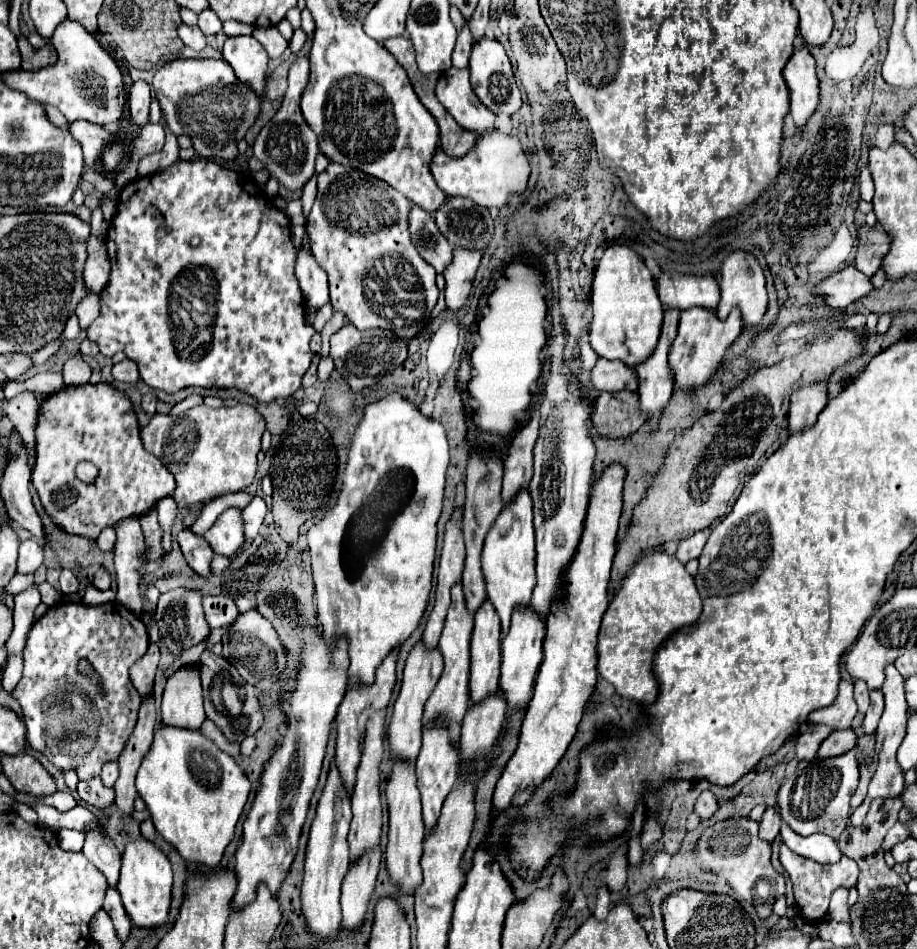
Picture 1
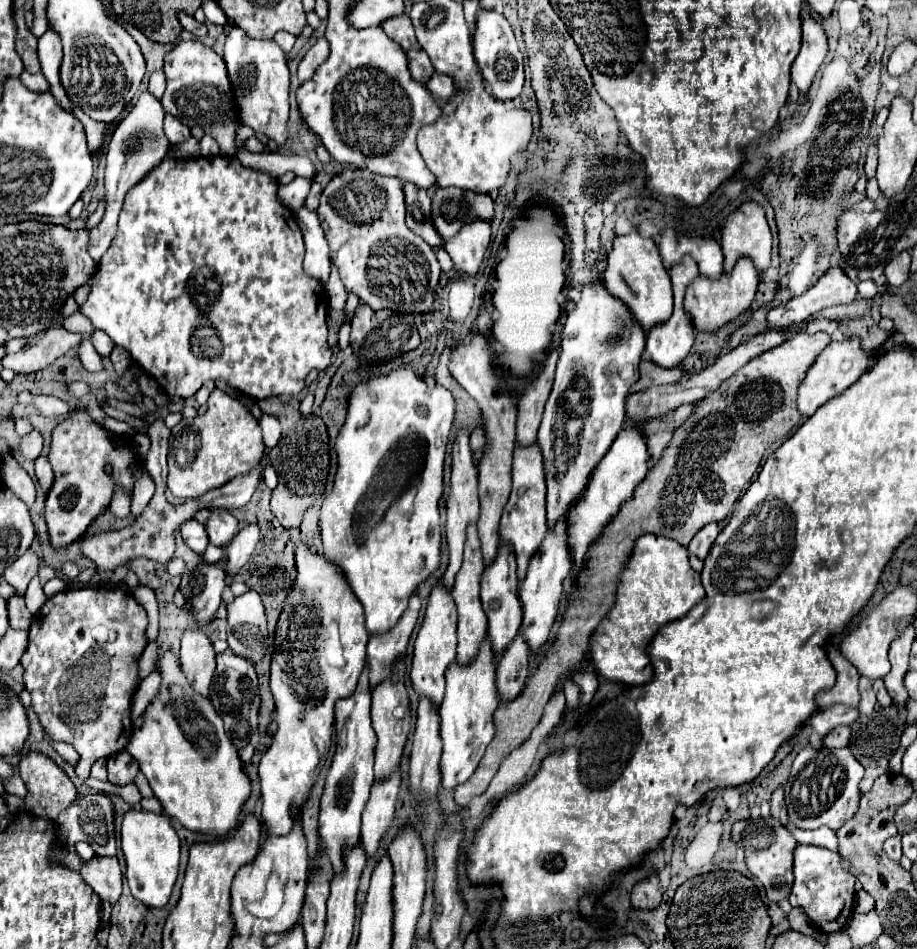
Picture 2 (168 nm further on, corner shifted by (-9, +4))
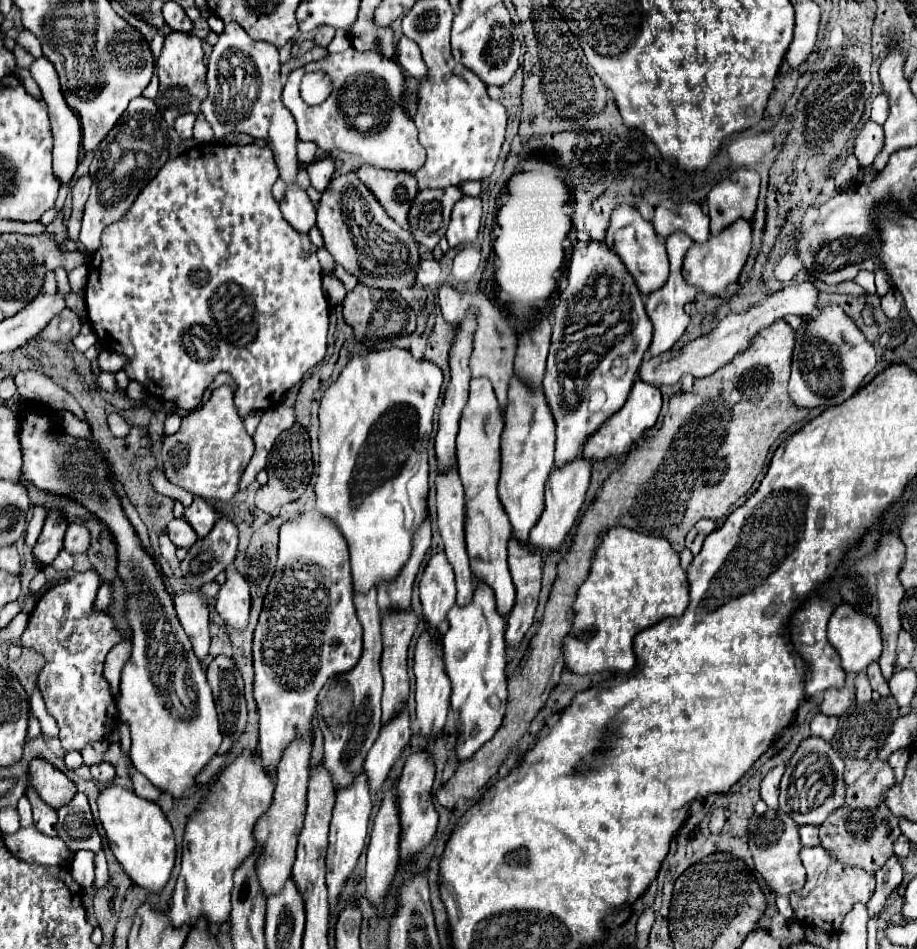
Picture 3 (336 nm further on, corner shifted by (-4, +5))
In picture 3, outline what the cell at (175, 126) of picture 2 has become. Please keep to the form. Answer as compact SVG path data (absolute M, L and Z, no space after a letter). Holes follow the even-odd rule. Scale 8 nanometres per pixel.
M193 112L183 114L183 116L179 116L179 118L175 120L175 130L177 130L177 134L181 136L181 140L193 138L193 124L195 124L195 120L197 120L197 116L195 116Z

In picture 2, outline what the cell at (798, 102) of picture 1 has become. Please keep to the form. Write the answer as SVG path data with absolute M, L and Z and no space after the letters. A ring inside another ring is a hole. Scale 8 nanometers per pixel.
M806 19L802 33L802 49L792 63L792 81L796 83L800 93L810 91L810 85L826 57L826 51L828 43L824 29L814 19Z

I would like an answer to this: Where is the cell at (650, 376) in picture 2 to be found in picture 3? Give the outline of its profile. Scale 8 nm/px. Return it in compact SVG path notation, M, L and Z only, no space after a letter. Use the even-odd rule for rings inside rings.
M805 282L805 284L797 284L797 286L787 286L787 288L771 294L771 296L767 296L763 302L753 304L745 312L727 314L717 324L717 328L713 328L709 334L703 334L697 340L689 342L681 350L671 350L671 352L665 352L663 356L655 356L655 358L645 360L641 364L641 368L639 368L639 378L645 380L645 382L663 386L663 384L675 384L675 382L679 382L679 378L683 374L689 374L693 378L703 378L707 374L713 374L719 366L727 364L729 360L733 360L733 356L741 354L749 346L749 340L761 328L769 326L773 320L779 320L779 318L783 318L787 314L811 316L811 312L815 310L815 306L817 306L817 288L813 284Z

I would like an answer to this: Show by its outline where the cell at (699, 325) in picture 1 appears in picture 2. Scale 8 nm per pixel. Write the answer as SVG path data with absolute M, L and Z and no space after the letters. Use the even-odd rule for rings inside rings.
M740 259L730 277L722 275L718 281L706 281L706 279L698 277L692 285L688 285L686 299L684 299L684 305L690 315L694 331L712 335L712 333L720 331L724 325L742 317L750 309L750 303L756 297L756 287L758 287L758 275L756 275L756 269L750 259Z

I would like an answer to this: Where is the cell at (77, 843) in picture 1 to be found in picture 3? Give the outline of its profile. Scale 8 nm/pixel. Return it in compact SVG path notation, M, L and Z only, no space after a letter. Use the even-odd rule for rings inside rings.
M81 850L75 854L71 864L71 876L77 884L83 884L83 888L93 886L95 880L95 866L93 866L93 852Z

